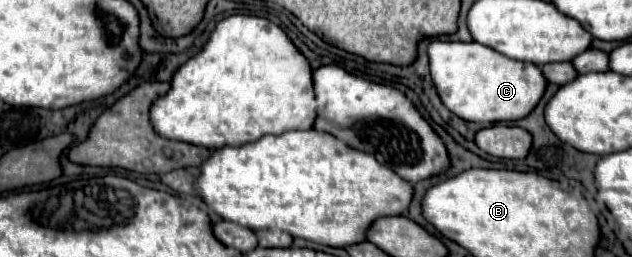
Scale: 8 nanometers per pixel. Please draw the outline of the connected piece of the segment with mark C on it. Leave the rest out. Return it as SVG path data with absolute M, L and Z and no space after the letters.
M435 40L427 48L431 80L445 108L467 122L507 122L525 118L545 92L545 78L531 62L511 60L493 48L477 42L441 42Z

